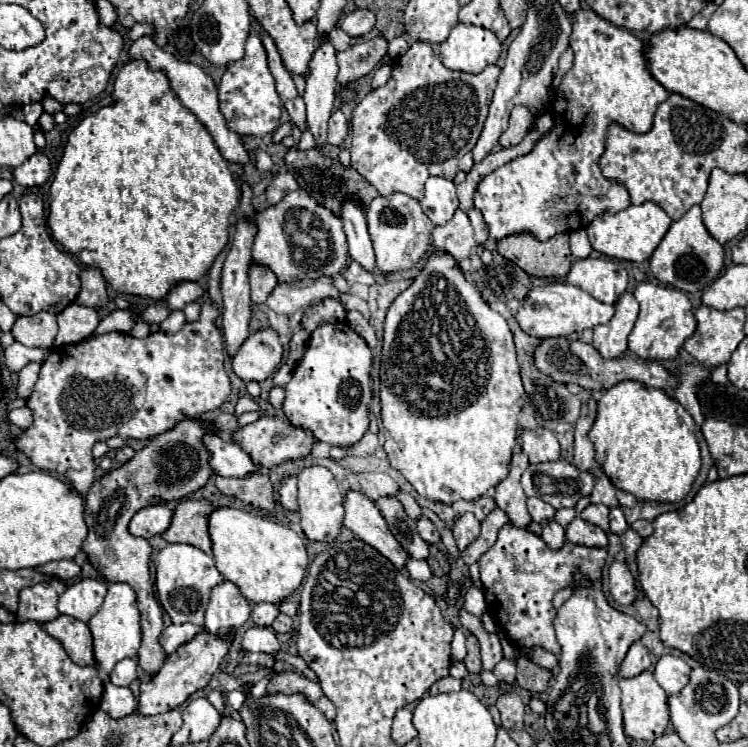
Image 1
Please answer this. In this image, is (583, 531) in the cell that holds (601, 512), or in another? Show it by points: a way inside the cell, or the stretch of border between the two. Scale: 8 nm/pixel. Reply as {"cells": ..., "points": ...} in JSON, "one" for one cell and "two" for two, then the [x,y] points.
{"cells":"two","points":[[580,515],[584,520],[586,520],[586,522],[590,522],[590,524],[594,524],[594,526],[602,528],[604,532],[607,532],[609,534]]}

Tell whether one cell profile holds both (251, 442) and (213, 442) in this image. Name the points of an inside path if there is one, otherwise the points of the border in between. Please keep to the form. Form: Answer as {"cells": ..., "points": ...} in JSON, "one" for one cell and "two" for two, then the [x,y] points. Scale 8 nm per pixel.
{"cells":"two","points":[[234,441],[236,444],[239,444],[252,457],[252,460],[256,462],[256,464],[259,464],[264,470]]}

